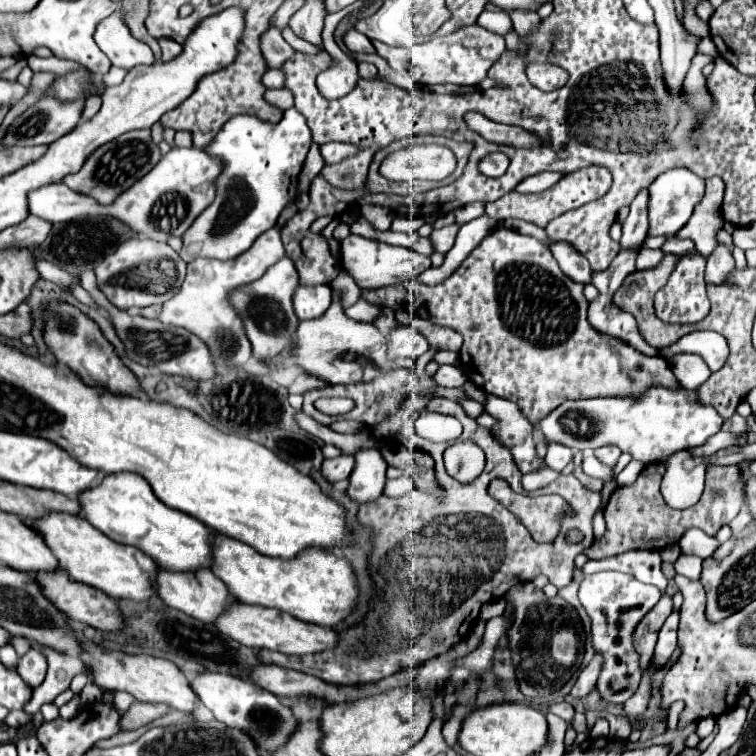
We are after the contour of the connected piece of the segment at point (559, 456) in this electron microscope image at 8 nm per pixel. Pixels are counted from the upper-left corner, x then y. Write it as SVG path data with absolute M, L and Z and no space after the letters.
M548 444L548 454L546 454L546 464L548 468L560 472L568 462L572 462L572 450L566 448L566 446L560 446L560 444Z

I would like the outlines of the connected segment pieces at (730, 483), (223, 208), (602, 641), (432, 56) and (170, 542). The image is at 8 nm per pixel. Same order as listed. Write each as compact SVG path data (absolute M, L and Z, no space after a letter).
M662 462L648 464L634 484L630 486L618 486L606 508L604 508L604 520L606 520L606 532L602 538L594 540L590 550L584 550L588 558L606 558L606 556L618 556L628 550L648 550L656 544L656 548L664 548L672 542L678 542L682 534L688 528L700 528L708 536L716 536L716 532L734 520L734 516L740 512L740 506L744 502L744 484L740 466L716 466L710 464L706 468L706 488L698 504L686 510L674 510L670 508L662 494L660 494L660 482L664 476L666 466Z
M288 108L278 124L266 124L254 116L230 118L204 150L222 158L222 174L214 180L214 202L186 230L180 258L184 262L194 258L230 260L246 252L262 232L276 224L284 206L296 198L298 177L310 144L310 130L296 108Z
M598 572L582 580L580 602L592 618L592 644L596 652L604 656L598 680L598 692L604 700L622 704L622 700L628 700L638 690L642 670L638 666L638 654L632 646L632 632L644 614L654 608L660 596L662 592L656 586L642 584L634 576L622 572Z
M478 24L458 28L448 36L432 38L428 42L408 46L408 48L406 46L388 46L388 44L378 42L378 40L374 40L372 44L374 44L378 56L382 56L396 72L410 74L414 80L418 80L424 86L434 86L434 84L476 86L486 78L488 68L506 50L504 38L500 34L490 32Z
M124 472L102 476L102 482L98 482L94 490L80 494L78 502L82 502L82 516L90 524L94 524L114 542L130 544L146 556L154 558L160 568L172 572L194 572L198 568L210 568L210 538L214 536L214 530L196 518L162 504L140 474Z

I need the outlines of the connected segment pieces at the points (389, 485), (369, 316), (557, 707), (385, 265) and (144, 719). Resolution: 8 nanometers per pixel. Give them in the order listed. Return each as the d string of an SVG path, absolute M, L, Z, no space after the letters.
M400 476L400 478L396 478L396 480L388 480L388 482L386 482L384 494L390 496L390 498L400 498L400 496L408 494L412 488L414 488L414 482L412 482L408 476Z
M360 298L354 306L344 310L344 314L348 318L352 318L352 320L358 320L358 322L374 322L380 316L380 310L382 310L382 306L372 304L372 302Z
M556 702L556 704L550 704L550 706L548 706L548 712L560 716L560 718L566 720L566 722L570 722L572 716L574 716L574 708L572 708L568 702Z
M350 234L340 242L340 262L342 268L354 278L354 282L362 290L376 290L376 288L400 284L402 280L414 280L416 276L420 276L424 270L430 268L430 258L424 254L406 250L402 246L390 246L384 242L366 240L356 234Z
M134 702L130 706L130 710L126 712L126 716L122 718L122 730L136 730L140 726L146 726L148 722L164 716L166 712L170 712L168 706L154 706L154 704Z

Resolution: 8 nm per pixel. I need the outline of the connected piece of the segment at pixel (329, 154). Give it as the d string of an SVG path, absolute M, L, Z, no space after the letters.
M328 142L328 144L322 144L320 146L320 154L324 158L326 164L332 164L332 162L340 162L342 158L354 154L358 148L352 146L352 144L342 144L342 142Z

